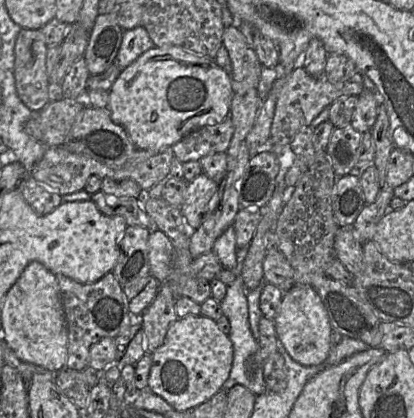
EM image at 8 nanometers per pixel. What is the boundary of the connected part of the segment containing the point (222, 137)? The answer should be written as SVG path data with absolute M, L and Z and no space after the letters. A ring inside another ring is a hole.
M229 115L219 124L203 126L172 146L174 156L182 163L200 161L208 154L226 152L234 133Z

